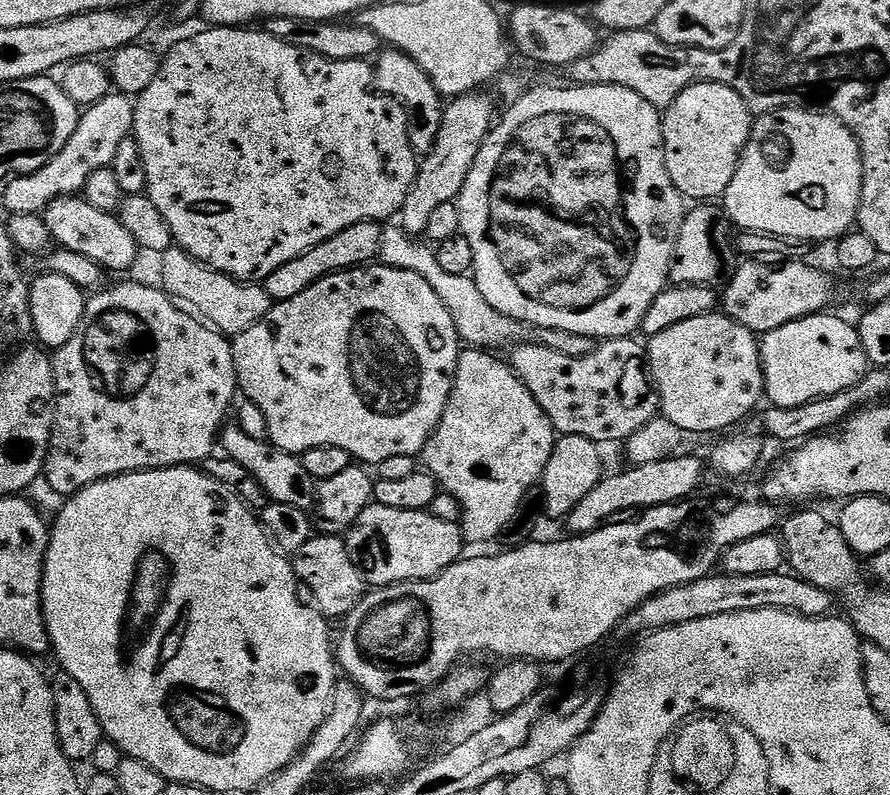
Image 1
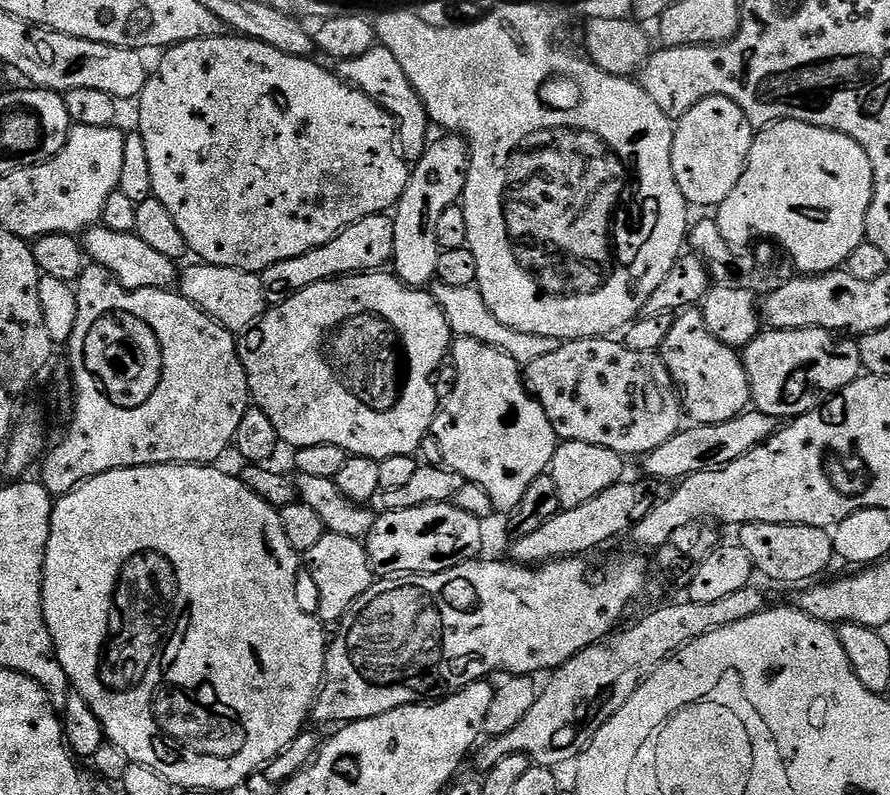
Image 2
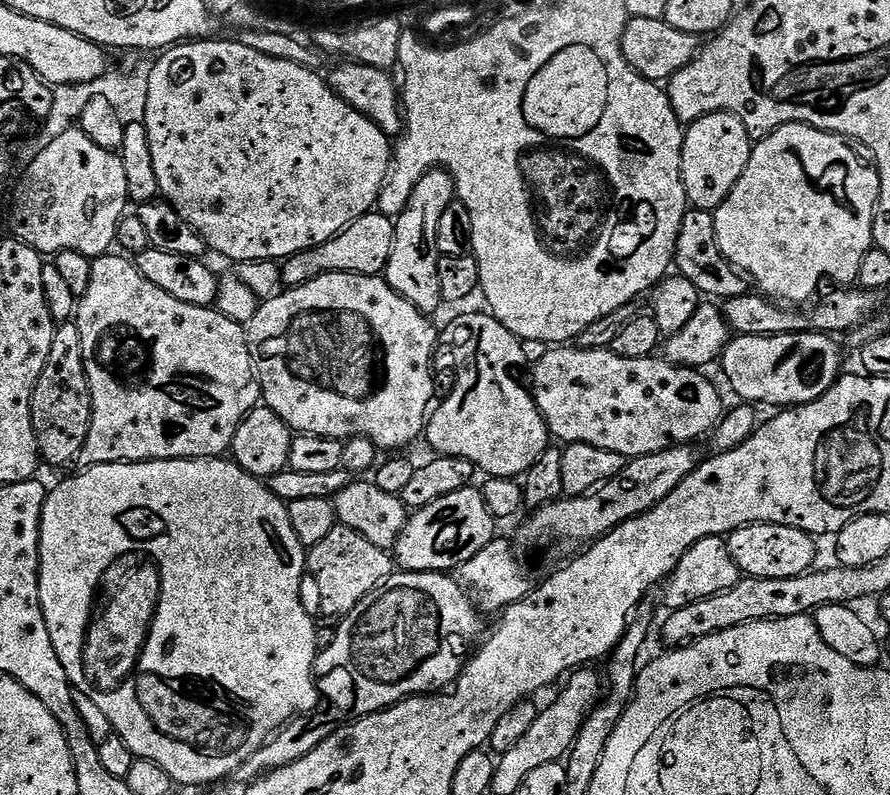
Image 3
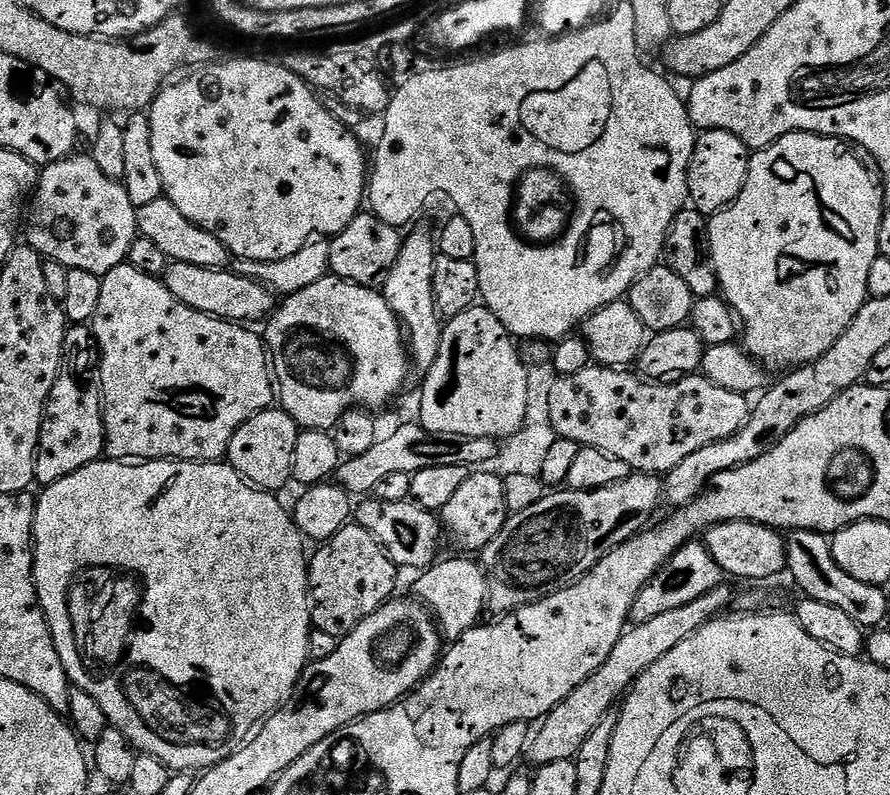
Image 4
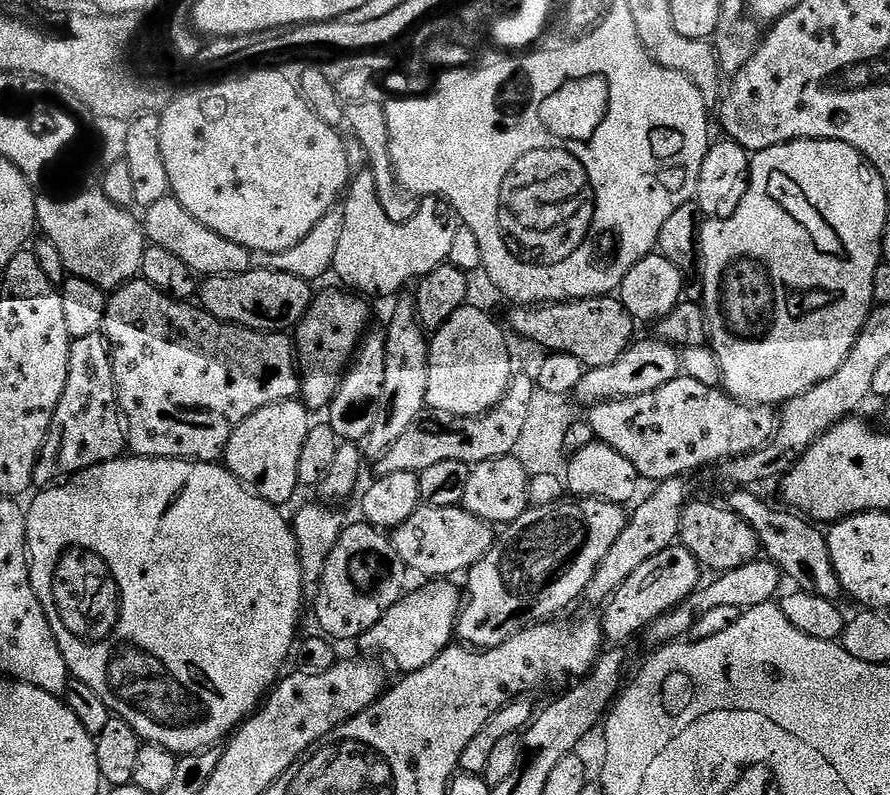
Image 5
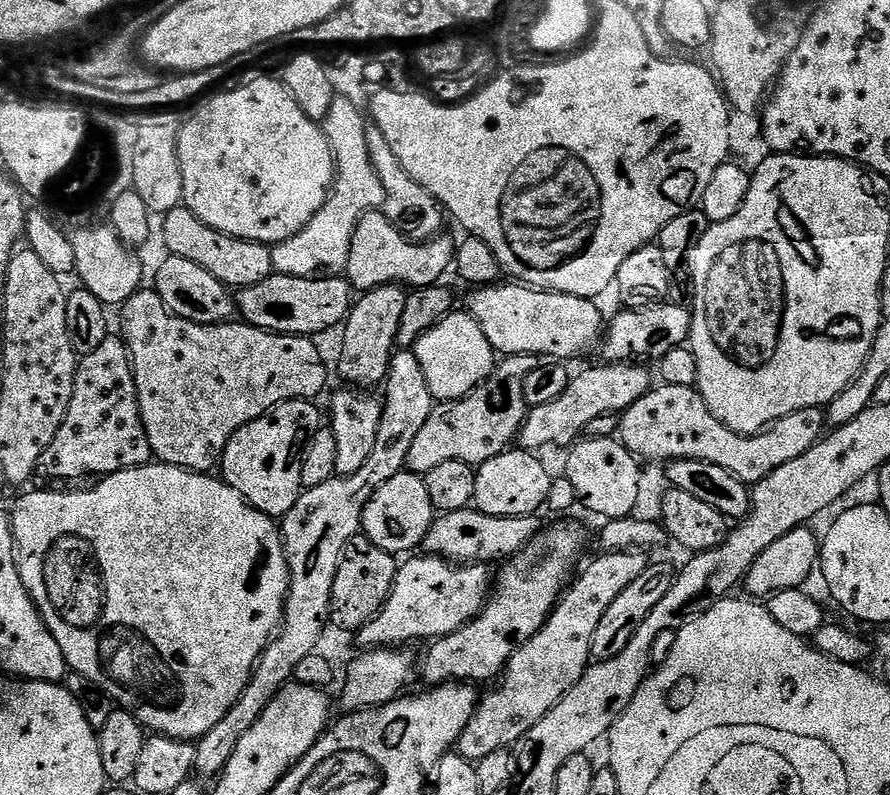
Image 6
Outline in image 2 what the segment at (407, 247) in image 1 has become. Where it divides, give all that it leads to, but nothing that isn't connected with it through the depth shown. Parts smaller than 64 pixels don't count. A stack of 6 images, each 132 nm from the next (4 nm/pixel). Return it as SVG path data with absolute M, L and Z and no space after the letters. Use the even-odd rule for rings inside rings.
M441 282L431 285L431 294L438 302L442 314L446 314L446 322L450 326L453 337L465 340L474 338L491 348L497 348L502 354L514 358L514 362L521 366L527 366L530 362L543 358L546 354L554 354L558 350L561 341L558 338L542 338L542 334L522 334L522 330L510 330L510 326L502 326L498 318L490 311L490 306L482 298L480 289L466 286L448 286Z

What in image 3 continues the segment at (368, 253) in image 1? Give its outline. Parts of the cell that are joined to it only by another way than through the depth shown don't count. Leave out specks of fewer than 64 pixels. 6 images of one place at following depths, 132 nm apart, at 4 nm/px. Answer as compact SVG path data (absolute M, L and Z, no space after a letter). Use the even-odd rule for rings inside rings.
M369 214L358 218L350 225L344 228L339 236L333 240L327 240L325 244L317 244L314 248L309 248L307 252L299 252L296 256L289 256L283 261L280 278L288 288L296 288L299 284L310 282L316 276L323 276L325 272L345 272L346 274L362 274L363 276L379 276L385 271L390 262L390 250L394 242L396 233L395 223L389 217L379 214Z

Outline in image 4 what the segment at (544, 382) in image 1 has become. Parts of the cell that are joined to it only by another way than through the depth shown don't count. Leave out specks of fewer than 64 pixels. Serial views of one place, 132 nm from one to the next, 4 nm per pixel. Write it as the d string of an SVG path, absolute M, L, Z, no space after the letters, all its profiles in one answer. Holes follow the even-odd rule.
M589 366L578 370L578 374L570 374L569 376L557 375L554 382L554 390L550 393L550 419L553 422L553 428L556 431L557 437L561 440L569 440L570 442L579 444L581 448L602 450L606 454L610 454L614 458L626 462L626 466L633 473L666 474L670 470L674 470L674 466L678 466L678 462L683 462L689 454L702 450L702 446L710 446L710 442L718 442L722 438L730 438L734 434L738 434L738 430L742 430L742 426L748 420L750 411L749 397L743 392L726 390L722 386L718 386L714 382L707 380L703 374L688 374L683 378L673 379L671 382L653 382L643 379L636 374L631 376L630 373L631 371L618 368Z

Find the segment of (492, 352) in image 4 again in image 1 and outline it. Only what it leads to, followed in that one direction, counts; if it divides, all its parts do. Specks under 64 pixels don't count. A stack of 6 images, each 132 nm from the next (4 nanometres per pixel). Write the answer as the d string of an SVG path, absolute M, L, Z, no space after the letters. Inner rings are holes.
M483 350L461 351L460 361L456 367L456 378L452 382L452 393L448 399L446 410L442 414L442 422L436 427L436 432L432 436L432 439L428 441L428 446L424 449L422 456L423 459L428 459L428 464L426 464L427 471L431 472L441 489L449 492L460 503L462 531L464 539L469 545L484 544L487 540L494 539L495 536L497 539L504 529L508 527L508 523L515 518L516 511L520 509L520 503L535 489L532 488L535 484L537 487L541 483L544 471L546 470L546 462L550 462L550 454L554 450L557 439L558 433L556 429L552 427L550 418L542 410L542 406L538 406L538 402L534 402L534 394L530 394L530 390L519 380L515 372L512 371L505 361L503 364L500 358Z

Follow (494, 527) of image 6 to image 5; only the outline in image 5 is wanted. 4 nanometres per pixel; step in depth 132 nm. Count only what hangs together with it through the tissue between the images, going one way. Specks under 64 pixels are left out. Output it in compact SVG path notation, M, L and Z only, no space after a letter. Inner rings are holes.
M421 506L414 514L410 514L410 518L406 518L406 522L402 522L402 526L395 528L390 539L394 550L398 550L398 558L402 558L404 567L409 573L417 572L420 576L428 576L424 578L456 578L452 576L458 575L459 572L460 575L467 573L468 569L473 568L492 549L494 528L482 518L470 514L462 506L454 508Z

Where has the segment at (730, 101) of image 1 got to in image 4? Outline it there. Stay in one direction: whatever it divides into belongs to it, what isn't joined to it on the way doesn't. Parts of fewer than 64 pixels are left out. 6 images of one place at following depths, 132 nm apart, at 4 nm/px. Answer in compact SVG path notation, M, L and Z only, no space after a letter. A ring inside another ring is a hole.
M726 130L701 131L696 137L694 154L688 167L688 198L691 207L711 217L733 204L744 189L749 159L750 150L734 134Z

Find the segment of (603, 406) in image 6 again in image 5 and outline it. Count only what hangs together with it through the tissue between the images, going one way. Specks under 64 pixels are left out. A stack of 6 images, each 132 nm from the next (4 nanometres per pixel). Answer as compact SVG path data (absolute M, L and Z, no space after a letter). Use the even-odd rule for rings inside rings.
M637 339L624 351L618 362L610 362L610 366L589 368L584 373L582 382L578 382L574 400L583 406L601 404L607 400L634 398L638 394L650 394L662 386L666 386L681 375L680 352L675 344L668 344L662 339Z

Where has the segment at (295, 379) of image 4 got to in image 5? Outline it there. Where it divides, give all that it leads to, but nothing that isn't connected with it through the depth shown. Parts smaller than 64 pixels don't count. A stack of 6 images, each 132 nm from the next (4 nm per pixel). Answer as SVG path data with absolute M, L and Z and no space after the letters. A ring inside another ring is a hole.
M348 290L324 292L315 297L308 312L294 329L296 363L300 373L300 396L310 410L327 409L332 403L344 374L348 371L360 347L361 340L369 331L368 308L359 295Z

